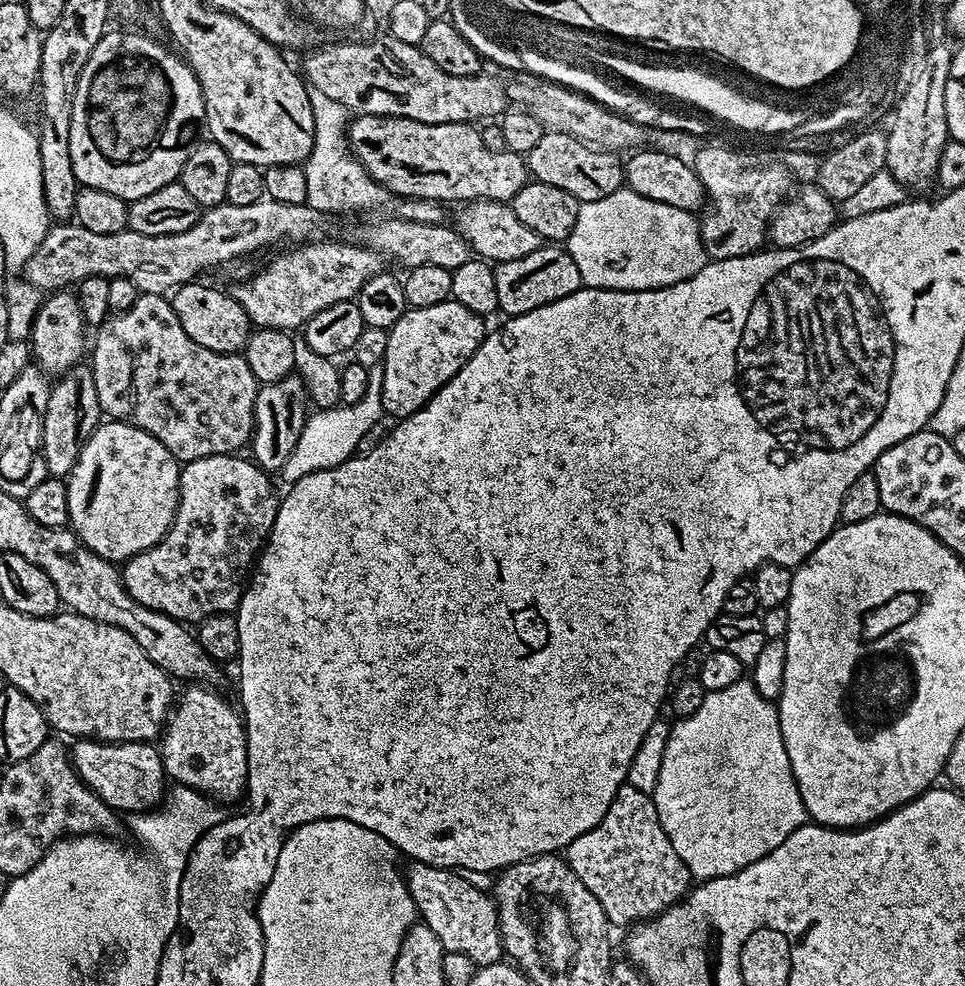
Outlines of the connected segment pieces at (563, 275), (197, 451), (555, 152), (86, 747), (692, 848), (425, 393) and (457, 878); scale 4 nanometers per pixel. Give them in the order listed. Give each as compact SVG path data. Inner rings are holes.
M542 246L526 258L501 260L495 265L494 283L498 286L498 309L505 317L530 314L530 310L538 310L538 306L546 306L550 302L558 302L558 298L566 298L574 294L584 284L582 274L578 274L578 265L564 246Z
M145 292L130 310L105 320L95 332L96 345L93 348L91 345L90 363L100 411L105 417L146 430L146 434L158 438L172 457L181 462L236 454L243 444L245 447L251 441L256 422L258 382L250 366L243 355L198 346L198 342L182 330L182 322L178 322L178 314L174 314L171 299Z
M548 130L542 138L538 138L538 146L527 152L526 159L532 180L541 180L546 186L558 186L558 190L574 194L581 204L589 204L625 187L626 164L616 156L619 155L615 151L587 144L577 136Z
M80 738L71 745L70 755L76 773L86 787L92 789L117 813L139 814L155 809L165 799L166 773L159 747L152 742L105 742Z
M748 678L734 682L734 686L726 686L726 690L705 692L702 706L698 706L698 710L694 710L694 714L679 717L675 721L677 724L672 729L663 721L664 719L656 719L646 732L642 746L638 748L638 753L631 763L627 783L634 786L635 789L651 795L654 806L658 810L658 822L662 822L662 830L666 830L666 838L670 838L670 846L674 846L678 858L682 858L682 862L697 881L703 882L726 874L734 874L738 870L750 866L750 862L758 862L758 858L766 858L766 854L770 854L770 850L778 850L778 846L782 846L782 842L786 842L786 838L790 838L790 834L794 834L794 830L809 823L810 817L802 802L798 782L790 770L790 758L786 754L786 746L782 742L780 713L776 710L768 713L768 708L770 708L769 701L754 694L753 683Z
M451 298L438 302L438 306L409 308L404 312L394 327L388 329L382 374L382 406L385 413L389 417L396 416L392 418L403 418L417 412L442 385L450 382L450 378L462 370L462 366L466 366L485 338L484 324L485 317L479 316L474 310L466 310L466 306Z
M412 862L406 868L406 883L416 903L419 919L442 942L445 952L466 954L477 966L499 964L502 960L500 923L496 901L487 891L475 888L467 875L450 868Z

